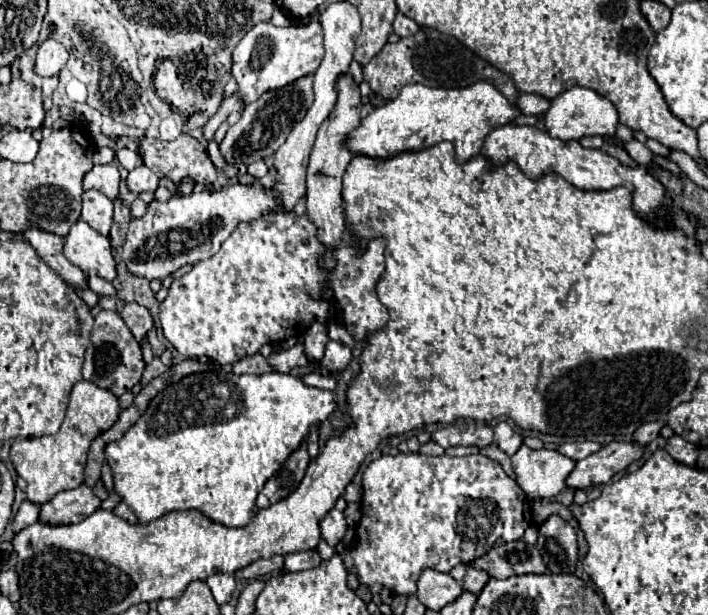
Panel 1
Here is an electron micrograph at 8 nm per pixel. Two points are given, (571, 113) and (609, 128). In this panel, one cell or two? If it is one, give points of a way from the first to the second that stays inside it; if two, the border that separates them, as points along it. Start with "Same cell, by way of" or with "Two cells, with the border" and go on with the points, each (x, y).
Same cell, by way of (571, 99), (603, 120)

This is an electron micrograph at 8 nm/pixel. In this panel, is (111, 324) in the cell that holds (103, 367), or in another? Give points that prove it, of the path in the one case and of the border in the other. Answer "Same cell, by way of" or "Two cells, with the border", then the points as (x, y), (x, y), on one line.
Same cell, by way of (97, 344)

